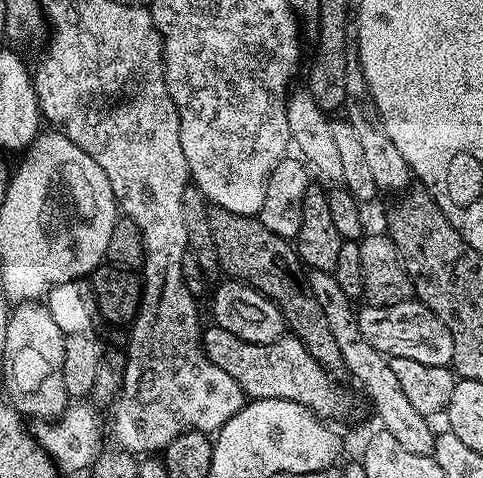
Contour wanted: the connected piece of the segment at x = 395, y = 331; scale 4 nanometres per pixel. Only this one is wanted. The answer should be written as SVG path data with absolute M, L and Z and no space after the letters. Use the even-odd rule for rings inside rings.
M408 299L392 305L367 305L357 313L361 335L377 352L394 359L413 359L426 365L451 365L453 335L449 327L427 305Z

